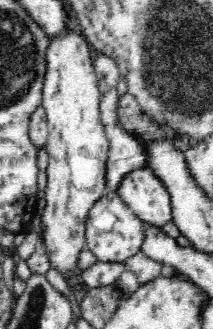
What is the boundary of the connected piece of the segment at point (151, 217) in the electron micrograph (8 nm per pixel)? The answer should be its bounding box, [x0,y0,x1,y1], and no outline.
[115,167,172,226]

